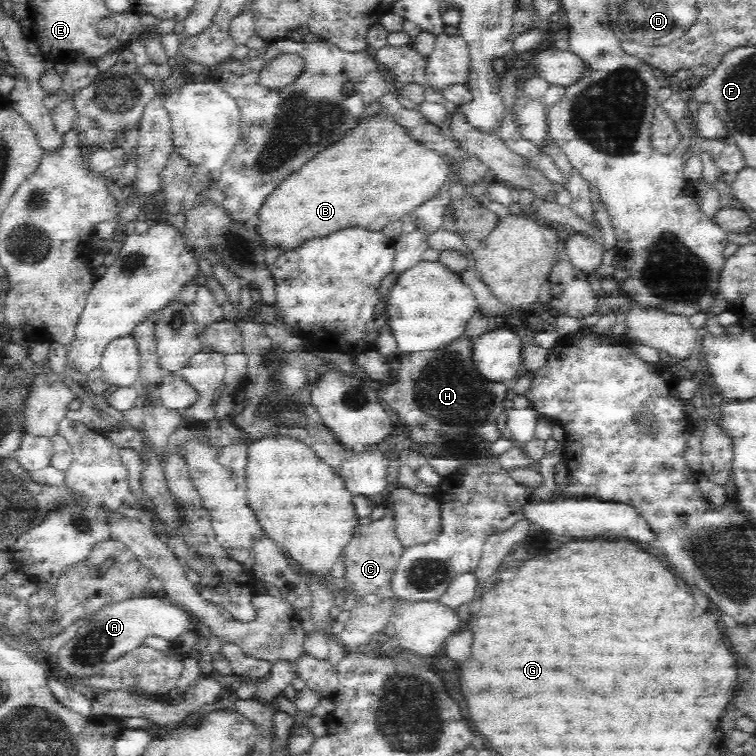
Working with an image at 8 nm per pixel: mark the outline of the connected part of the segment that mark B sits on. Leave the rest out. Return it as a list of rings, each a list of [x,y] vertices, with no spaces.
[[[381,111],[358,122],[344,138],[318,152],[298,172],[290,174],[266,198],[258,215],[254,218],[260,243],[267,249],[281,252],[300,249],[312,238],[326,237],[350,226],[360,226],[370,231],[382,231],[394,221],[407,219],[422,202],[432,198],[443,182],[451,180],[451,163],[435,150],[426,148],[412,140],[404,128],[398,126],[390,116]]]

